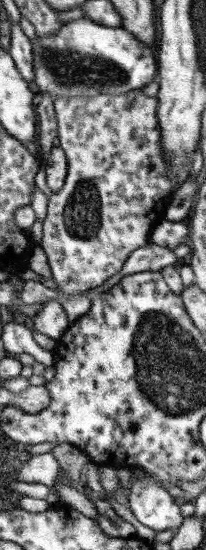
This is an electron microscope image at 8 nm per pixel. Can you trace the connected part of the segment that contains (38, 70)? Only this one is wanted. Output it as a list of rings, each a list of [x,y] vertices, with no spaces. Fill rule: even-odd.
[[[87,17],[66,23],[56,34],[47,37],[37,35],[37,41],[34,44],[34,65],[35,65],[35,86],[38,94],[47,94],[51,96],[53,103],[57,98],[73,98],[73,97],[97,97],[102,94],[122,95],[134,90],[141,90],[150,81],[157,81],[159,73],[158,55],[153,52],[153,48],[149,48],[146,43],[139,41],[136,35],[133,35],[128,29],[123,27],[105,27],[104,24],[95,23]]]

